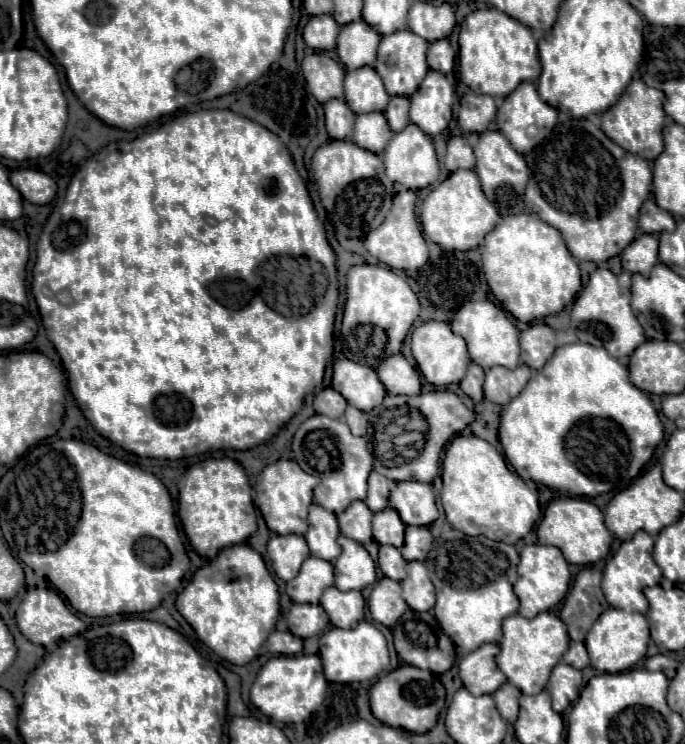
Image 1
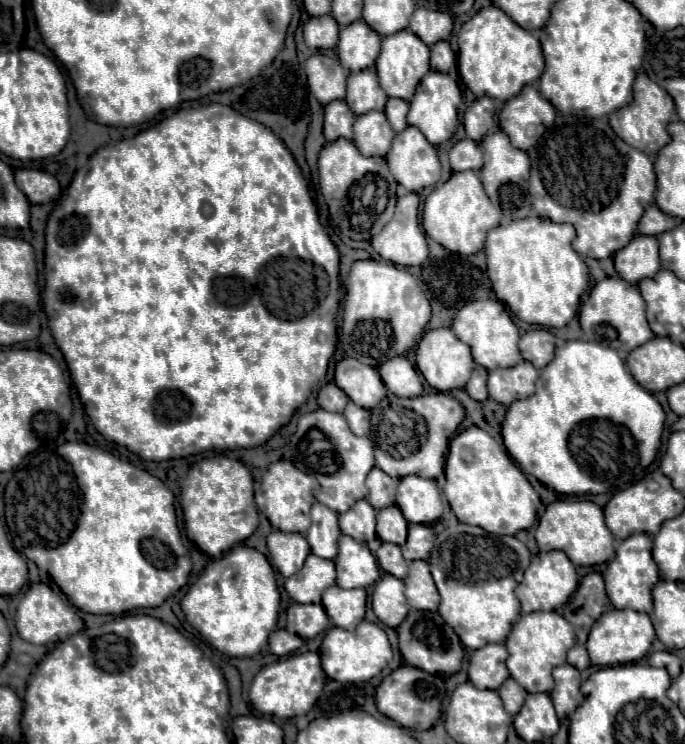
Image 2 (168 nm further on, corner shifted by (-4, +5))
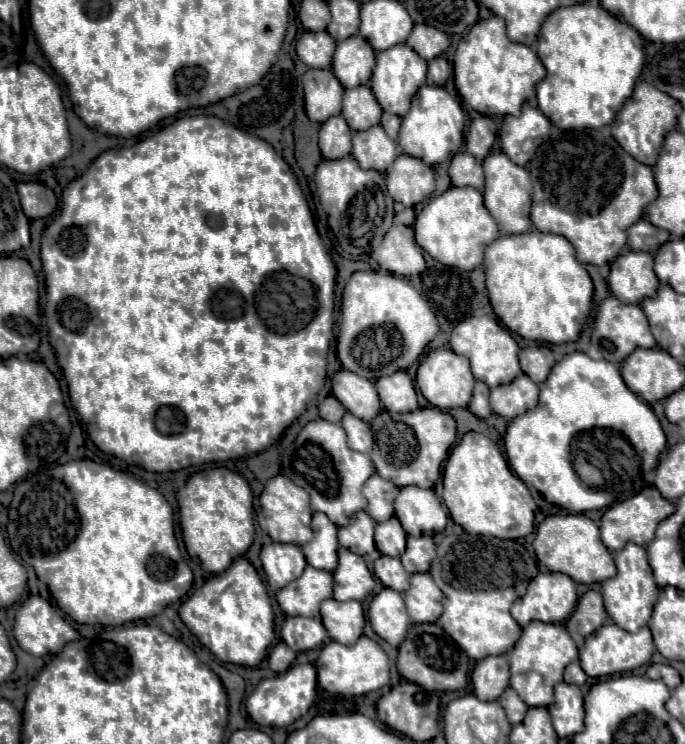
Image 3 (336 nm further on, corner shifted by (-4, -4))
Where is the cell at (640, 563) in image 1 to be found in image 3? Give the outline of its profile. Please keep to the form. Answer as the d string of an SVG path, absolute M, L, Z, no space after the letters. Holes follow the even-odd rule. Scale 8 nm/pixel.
M628 542L620 552L614 554L618 574L614 578L608 578L602 582L602 596L604 596L604 606L610 618L624 630L636 632L638 628L646 626L650 616L652 616L652 604L656 602L658 596L658 586L652 580L652 570L648 568L648 556L646 550L638 544Z

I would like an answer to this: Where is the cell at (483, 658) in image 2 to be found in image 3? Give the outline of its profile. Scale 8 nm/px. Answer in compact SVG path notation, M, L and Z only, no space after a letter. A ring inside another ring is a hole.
M486 656L474 666L472 686L478 700L496 700L508 688L508 656Z

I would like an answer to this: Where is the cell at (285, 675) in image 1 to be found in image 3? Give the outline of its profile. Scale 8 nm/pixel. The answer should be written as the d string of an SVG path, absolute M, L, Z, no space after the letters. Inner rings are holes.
M296 664L274 678L262 680L246 700L246 712L260 726L290 726L308 712L316 698L316 668L312 664Z

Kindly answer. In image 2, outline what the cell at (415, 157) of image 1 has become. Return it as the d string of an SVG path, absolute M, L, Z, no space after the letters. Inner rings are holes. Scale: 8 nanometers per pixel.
M406 127L396 135L386 155L392 177L412 193L432 187L440 181L440 161L432 147L416 127Z

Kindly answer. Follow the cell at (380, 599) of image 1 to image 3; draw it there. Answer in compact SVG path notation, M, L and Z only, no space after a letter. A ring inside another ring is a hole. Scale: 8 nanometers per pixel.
M382 588L370 602L368 620L380 638L392 646L398 646L410 624L402 594L392 588Z

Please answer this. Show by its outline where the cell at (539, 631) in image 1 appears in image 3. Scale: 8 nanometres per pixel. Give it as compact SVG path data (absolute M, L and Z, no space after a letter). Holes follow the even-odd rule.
M532 622L522 630L520 640L512 648L510 658L510 686L528 706L550 706L554 700L554 684L562 682L564 668L578 660L578 648L568 636L564 624Z

